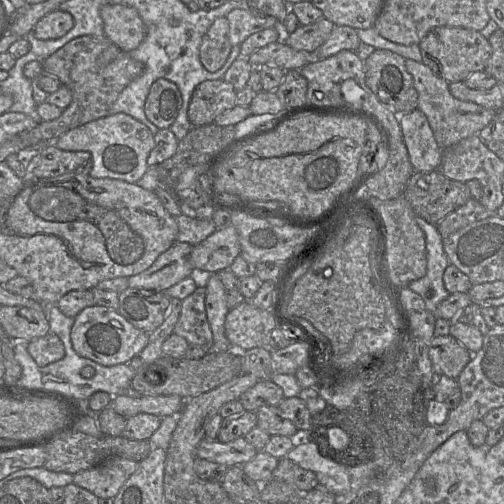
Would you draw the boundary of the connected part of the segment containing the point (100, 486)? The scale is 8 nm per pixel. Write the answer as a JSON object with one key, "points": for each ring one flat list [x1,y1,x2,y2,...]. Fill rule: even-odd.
{"points":[[111,457,99,465,74,474,73,483,99,499,114,498,138,467,139,462]]}

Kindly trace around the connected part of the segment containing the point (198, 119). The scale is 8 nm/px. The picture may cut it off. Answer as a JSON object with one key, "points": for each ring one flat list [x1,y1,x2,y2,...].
{"points":[[223,79,205,80,194,89,188,106,192,126,214,123,225,111,236,106,237,90]]}

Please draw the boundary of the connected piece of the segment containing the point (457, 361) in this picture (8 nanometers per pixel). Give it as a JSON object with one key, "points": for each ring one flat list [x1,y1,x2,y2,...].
{"points":[[451,335,435,336,429,344,429,357,438,375,457,379,476,352,470,352]]}

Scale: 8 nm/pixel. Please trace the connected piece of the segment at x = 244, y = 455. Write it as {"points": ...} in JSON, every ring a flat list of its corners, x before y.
{"points":[[239,437,231,442,203,438,196,448,198,458,207,459,229,467,243,465,258,453,256,447,246,437]]}

